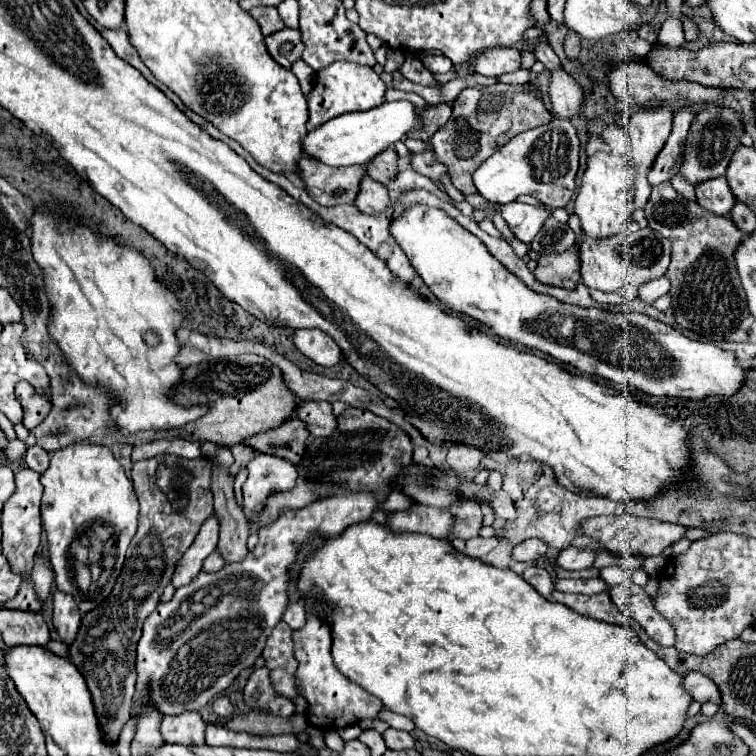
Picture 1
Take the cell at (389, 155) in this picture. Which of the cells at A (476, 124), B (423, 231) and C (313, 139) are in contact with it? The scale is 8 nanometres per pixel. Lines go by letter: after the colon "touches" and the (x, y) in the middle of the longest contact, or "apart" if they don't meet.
A: apart
B: apart
C: touches (379, 155)

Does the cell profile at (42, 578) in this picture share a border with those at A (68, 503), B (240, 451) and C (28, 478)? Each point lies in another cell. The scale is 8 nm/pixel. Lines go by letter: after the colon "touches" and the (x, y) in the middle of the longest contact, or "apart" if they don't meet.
A: touches (50, 567)
B: apart
C: touches (33, 565)

